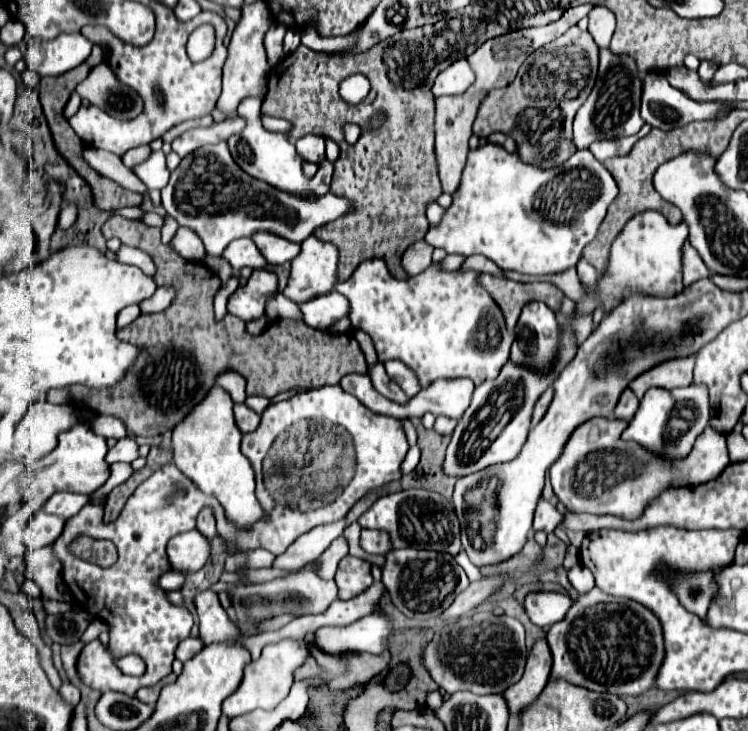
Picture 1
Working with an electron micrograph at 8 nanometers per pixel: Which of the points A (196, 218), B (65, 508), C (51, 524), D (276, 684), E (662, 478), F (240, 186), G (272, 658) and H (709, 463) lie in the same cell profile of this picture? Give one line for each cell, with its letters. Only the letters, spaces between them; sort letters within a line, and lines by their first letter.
A F
B
C
D G
E H

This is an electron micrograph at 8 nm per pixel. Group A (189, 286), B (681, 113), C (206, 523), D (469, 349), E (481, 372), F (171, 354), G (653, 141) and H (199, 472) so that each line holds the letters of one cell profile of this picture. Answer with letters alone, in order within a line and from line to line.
A F
B
C
D E
G
H

